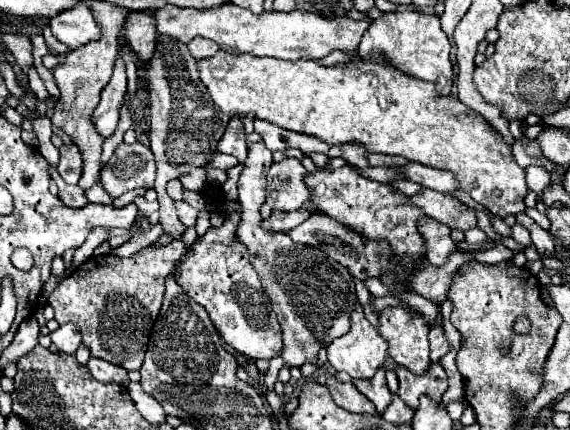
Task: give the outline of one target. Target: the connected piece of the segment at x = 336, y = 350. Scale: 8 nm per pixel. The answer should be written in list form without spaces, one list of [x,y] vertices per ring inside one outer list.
[[[358,303],[358,309],[354,309],[352,313],[350,331],[344,337],[334,339],[326,349],[328,349],[328,361],[336,371],[346,371],[354,379],[370,379],[380,367],[384,367],[388,343],[380,337],[376,327],[370,325],[370,321],[364,317],[364,307]]]

